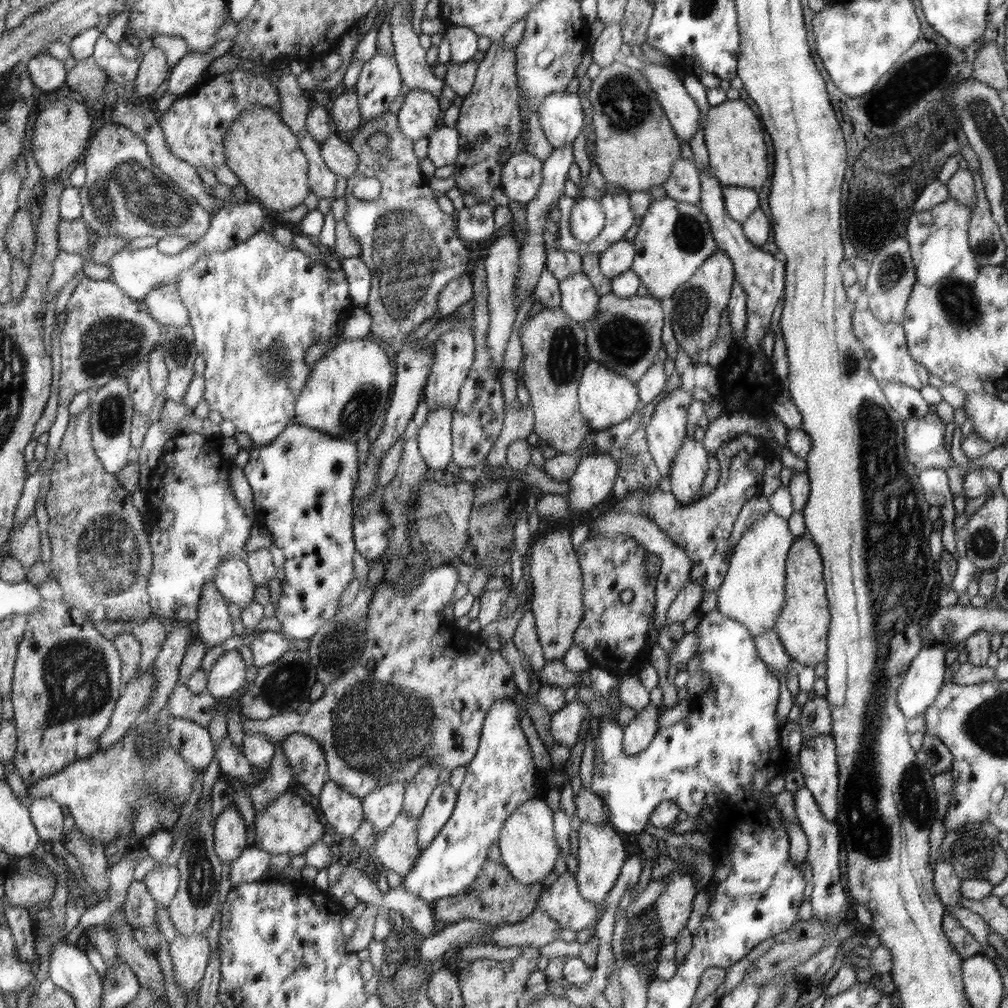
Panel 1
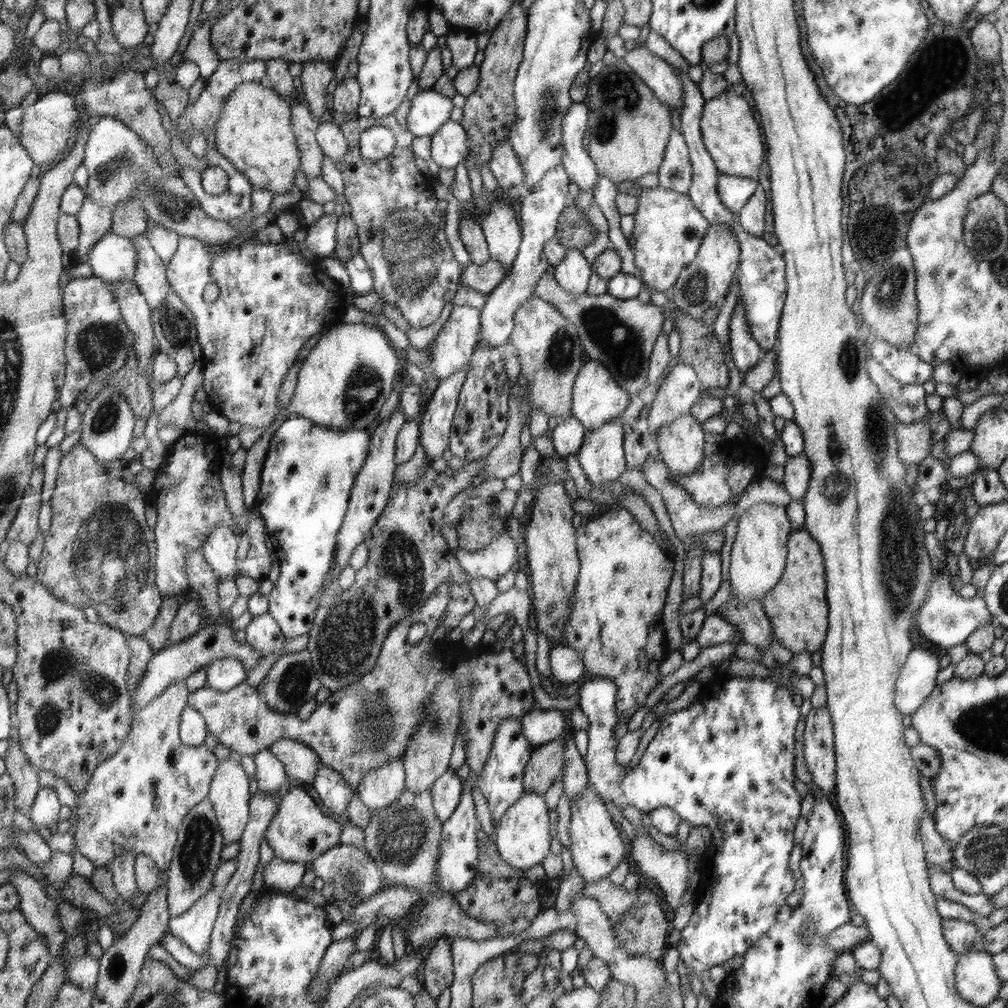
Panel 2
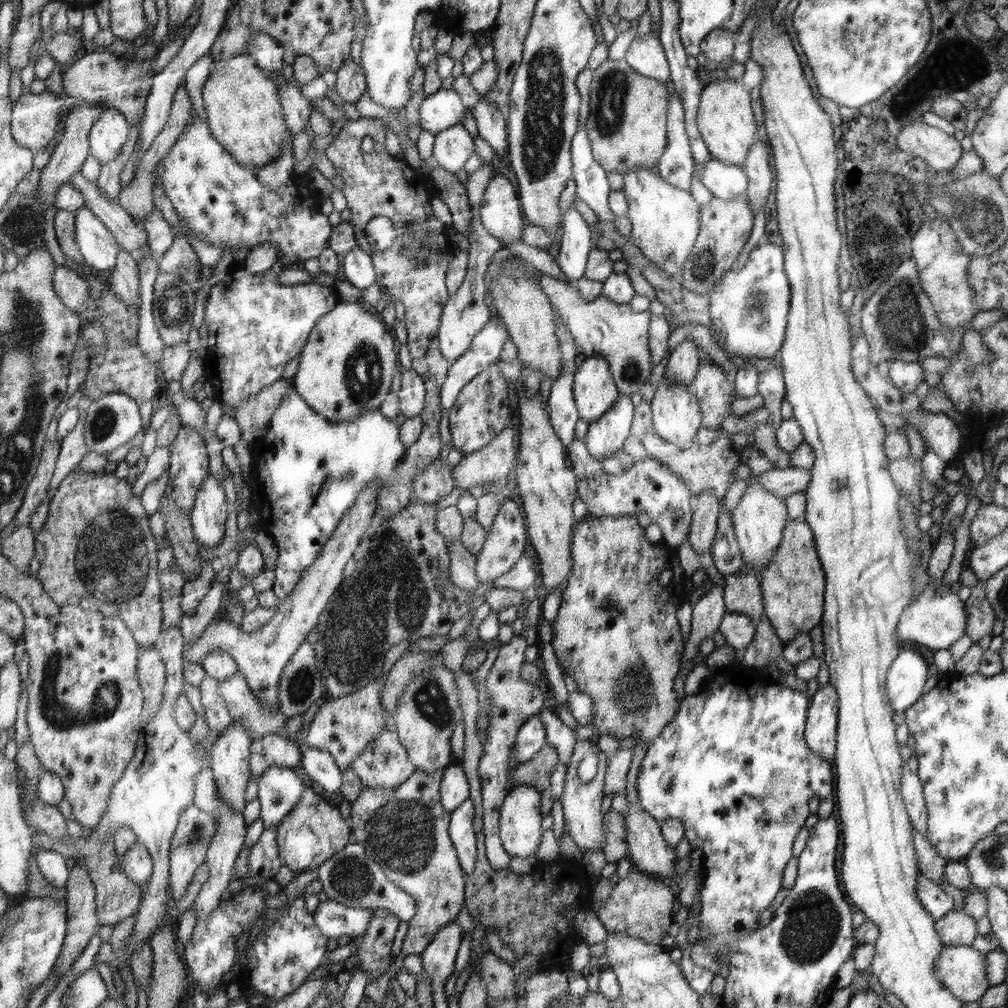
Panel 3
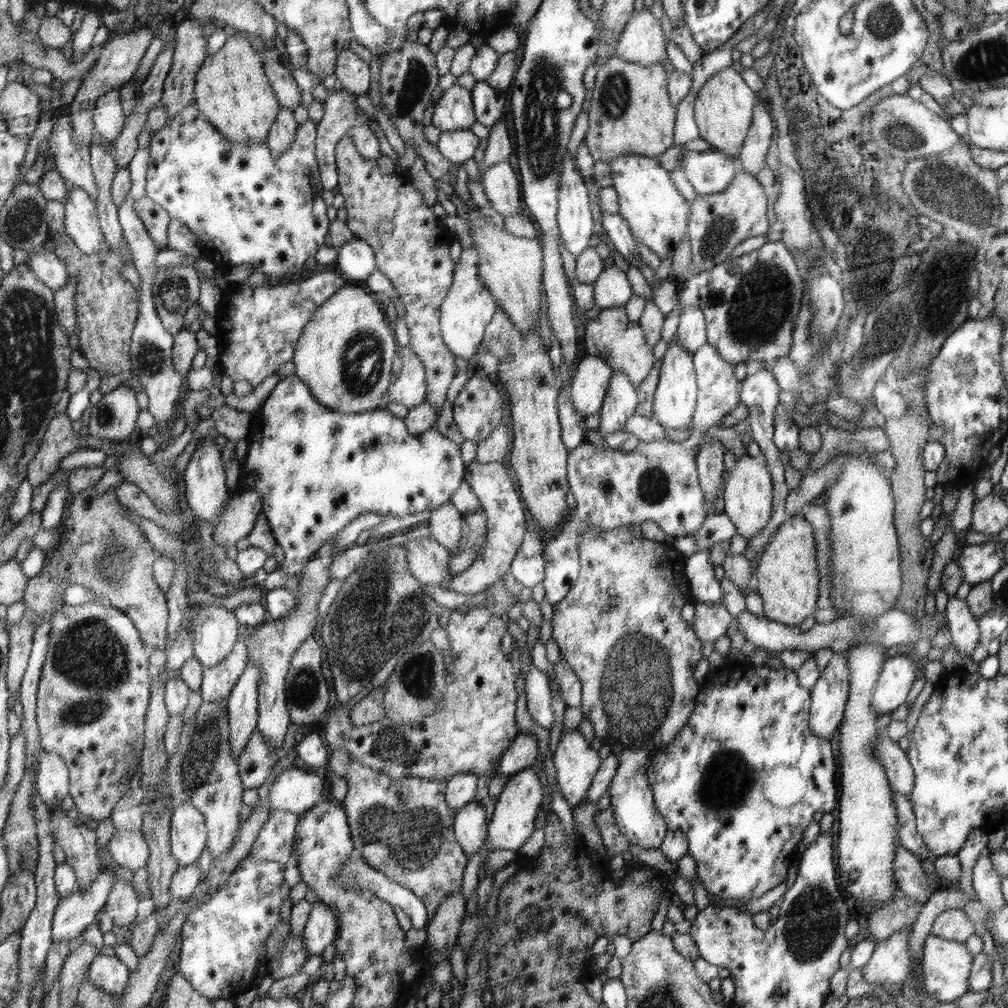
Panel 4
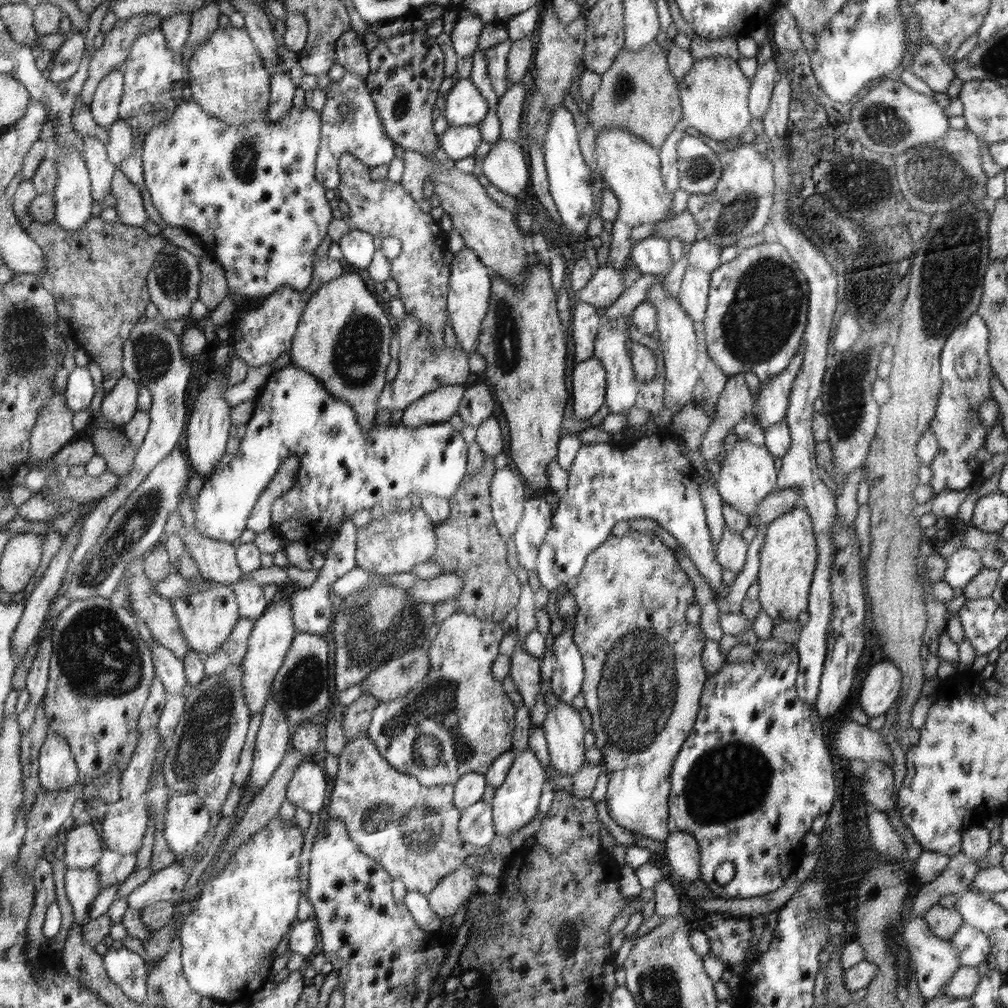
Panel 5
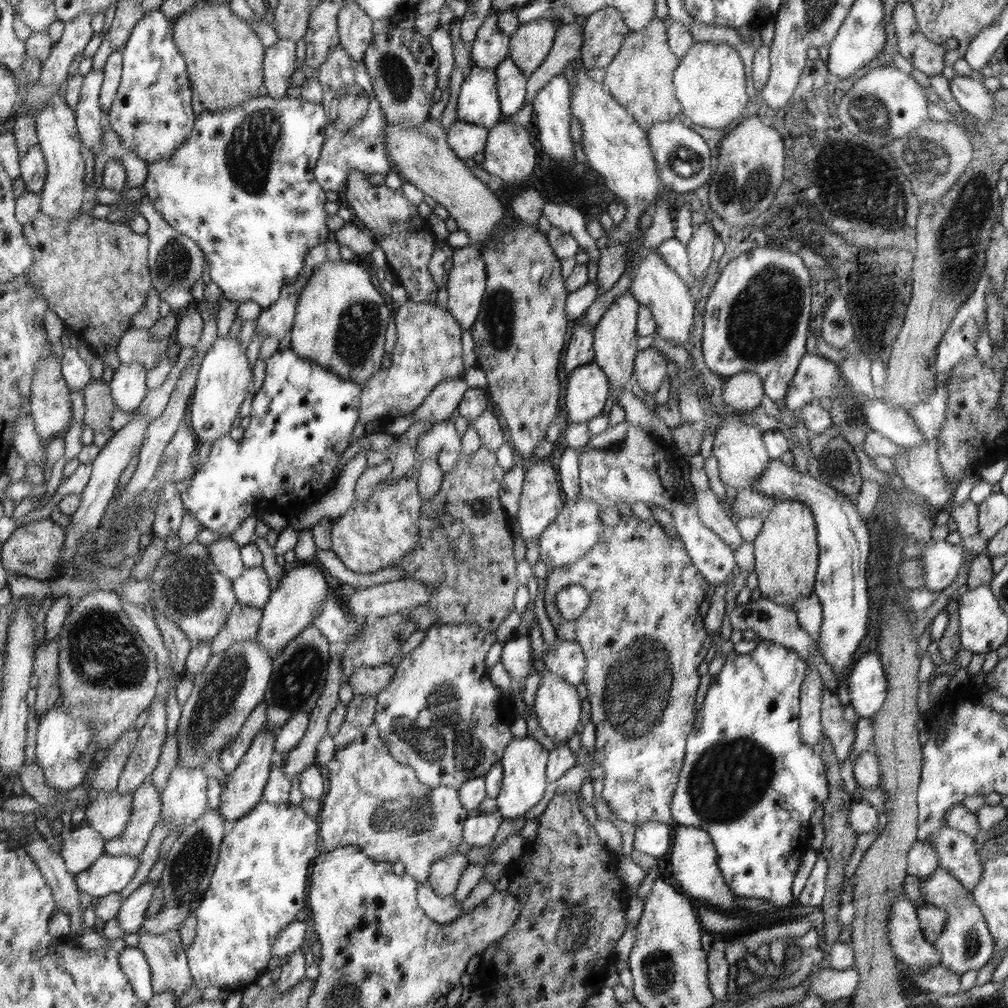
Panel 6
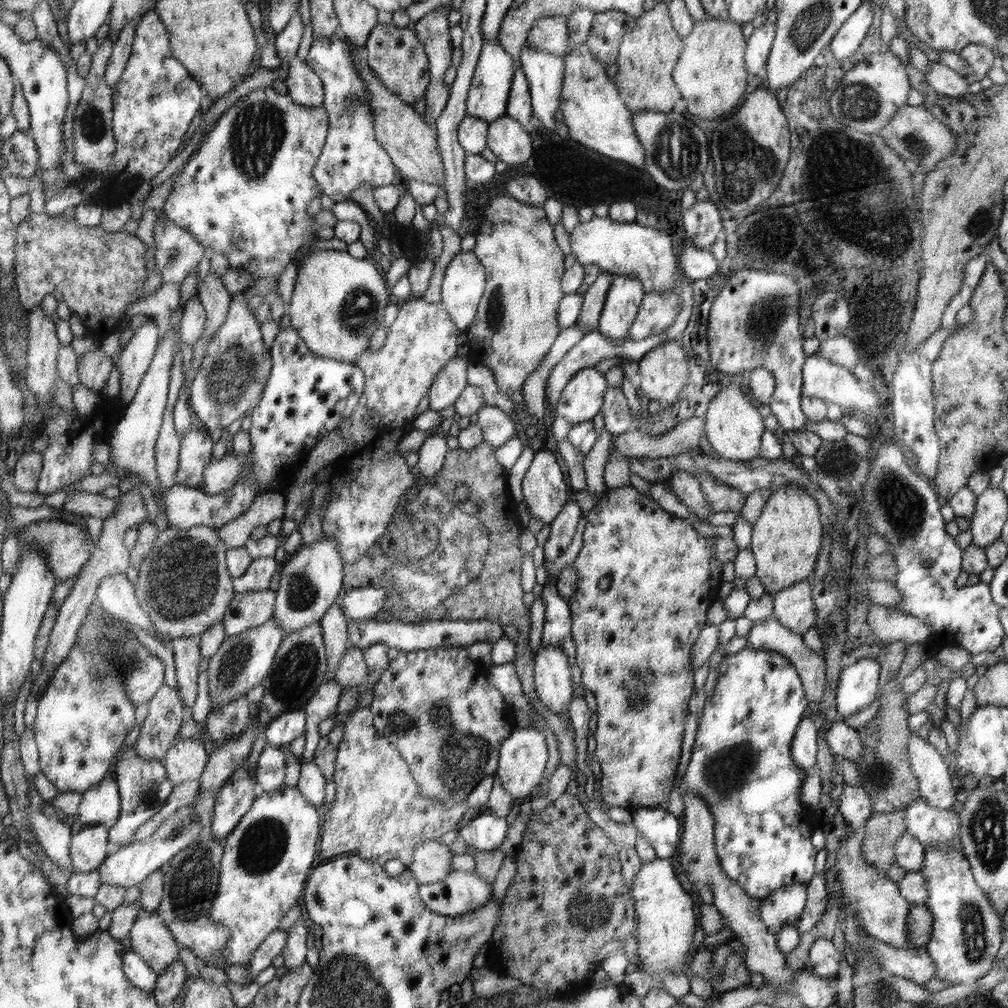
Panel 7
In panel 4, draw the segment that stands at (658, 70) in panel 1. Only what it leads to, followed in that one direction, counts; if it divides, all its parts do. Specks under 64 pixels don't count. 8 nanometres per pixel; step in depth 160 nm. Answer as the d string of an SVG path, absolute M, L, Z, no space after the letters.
M648 3L642 10L632 15L632 22L628 22L627 29L621 35L615 52L620 58L627 59L628 62L634 62L640 66L655 65L657 62L664 65L664 62L668 60L666 42L664 42L666 38L664 38L662 26L660 26L660 21L650 14Z

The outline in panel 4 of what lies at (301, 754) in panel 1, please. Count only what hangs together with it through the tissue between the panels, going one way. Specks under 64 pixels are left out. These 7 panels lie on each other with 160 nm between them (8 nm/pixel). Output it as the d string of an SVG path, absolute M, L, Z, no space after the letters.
M257 730L247 743L247 749L237 760L242 786L245 789L260 788L272 774L272 768L281 759L283 758L280 757L280 752L272 750L270 744Z

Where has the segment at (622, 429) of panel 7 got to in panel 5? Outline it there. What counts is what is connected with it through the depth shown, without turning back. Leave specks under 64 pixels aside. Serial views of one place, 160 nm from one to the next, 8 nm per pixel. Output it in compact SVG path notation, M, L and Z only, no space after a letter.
M655 434L640 436L640 442L622 450L618 450L618 443L614 442L583 444L567 472L570 475L567 483L568 493L554 501L551 527L547 530L544 544L538 551L537 573L541 586L549 591L564 588L569 581L582 573L588 556L611 536L612 527L616 522L631 521L634 518L652 518L674 536L678 547L684 550L687 558L694 562L694 566L710 584L714 594L719 596L719 588L723 585L721 577L723 565L715 558L712 551L710 531L704 518L704 501L698 490L701 480L698 480L690 464L687 446L680 444L679 440L674 442L674 437L659 438Z

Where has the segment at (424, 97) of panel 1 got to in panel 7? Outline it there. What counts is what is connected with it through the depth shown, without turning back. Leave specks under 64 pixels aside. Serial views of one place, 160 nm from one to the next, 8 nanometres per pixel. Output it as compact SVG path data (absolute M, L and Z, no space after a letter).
M485 40L467 92L466 114L482 118L489 124L500 117L504 117L507 114L507 102L511 94L516 65L515 59L503 49L498 40Z

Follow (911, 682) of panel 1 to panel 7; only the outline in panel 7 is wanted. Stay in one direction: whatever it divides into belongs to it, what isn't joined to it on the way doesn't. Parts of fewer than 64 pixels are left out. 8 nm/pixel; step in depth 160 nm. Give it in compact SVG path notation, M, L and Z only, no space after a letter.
M863 658L843 667L836 685L836 710L843 717L856 716L879 695L880 664L876 658Z

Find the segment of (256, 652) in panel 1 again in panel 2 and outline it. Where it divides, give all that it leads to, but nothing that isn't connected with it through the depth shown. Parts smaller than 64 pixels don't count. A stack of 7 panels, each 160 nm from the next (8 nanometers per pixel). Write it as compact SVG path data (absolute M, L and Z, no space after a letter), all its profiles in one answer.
M270 613L252 617L244 632L246 642L250 642L263 656L276 654L286 644L287 638L282 634L277 620Z

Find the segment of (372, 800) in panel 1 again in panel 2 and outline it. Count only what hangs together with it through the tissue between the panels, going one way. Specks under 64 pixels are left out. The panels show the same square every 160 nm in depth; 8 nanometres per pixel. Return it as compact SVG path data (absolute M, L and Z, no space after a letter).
M396 757L367 772L357 788L362 803L372 811L387 809L407 788L403 759Z

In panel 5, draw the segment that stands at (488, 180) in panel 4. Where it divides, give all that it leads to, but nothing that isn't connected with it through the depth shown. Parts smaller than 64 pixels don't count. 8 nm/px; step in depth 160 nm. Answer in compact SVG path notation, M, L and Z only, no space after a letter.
M498 140L482 162L484 176L498 190L516 197L531 180L526 154L518 142Z

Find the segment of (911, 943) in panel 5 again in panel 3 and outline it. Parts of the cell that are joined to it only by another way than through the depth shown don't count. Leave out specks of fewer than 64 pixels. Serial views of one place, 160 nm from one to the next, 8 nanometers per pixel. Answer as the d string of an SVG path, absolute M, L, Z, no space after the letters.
M943 945L935 971L944 986L965 1003L979 1002L991 986L985 973L984 954L970 946Z

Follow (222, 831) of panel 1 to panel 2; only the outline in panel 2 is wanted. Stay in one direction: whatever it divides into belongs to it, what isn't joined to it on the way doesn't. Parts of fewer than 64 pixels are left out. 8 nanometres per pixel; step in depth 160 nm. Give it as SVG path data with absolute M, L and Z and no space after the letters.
M230 752L228 758L218 761L218 772L215 773L214 780L211 782L207 797L214 804L215 814L219 818L219 826L223 831L224 842L238 844L250 821L251 795L248 783L251 776L248 776L248 773L240 766L242 756Z

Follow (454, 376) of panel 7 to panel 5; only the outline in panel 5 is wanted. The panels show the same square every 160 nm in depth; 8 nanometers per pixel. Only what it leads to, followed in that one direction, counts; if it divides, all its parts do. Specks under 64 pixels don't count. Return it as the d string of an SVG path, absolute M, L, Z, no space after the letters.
M465 385L442 386L419 398L410 408L404 409L400 423L410 428L418 428L448 422L458 410L465 392Z

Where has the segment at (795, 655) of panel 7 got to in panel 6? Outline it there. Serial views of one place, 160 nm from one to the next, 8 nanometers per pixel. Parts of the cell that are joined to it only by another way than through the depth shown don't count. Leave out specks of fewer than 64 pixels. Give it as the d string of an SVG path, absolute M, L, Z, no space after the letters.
M826 686L822 689L820 708L823 735L830 738L834 753L842 763L848 759L855 744L855 726L844 720L839 696Z

